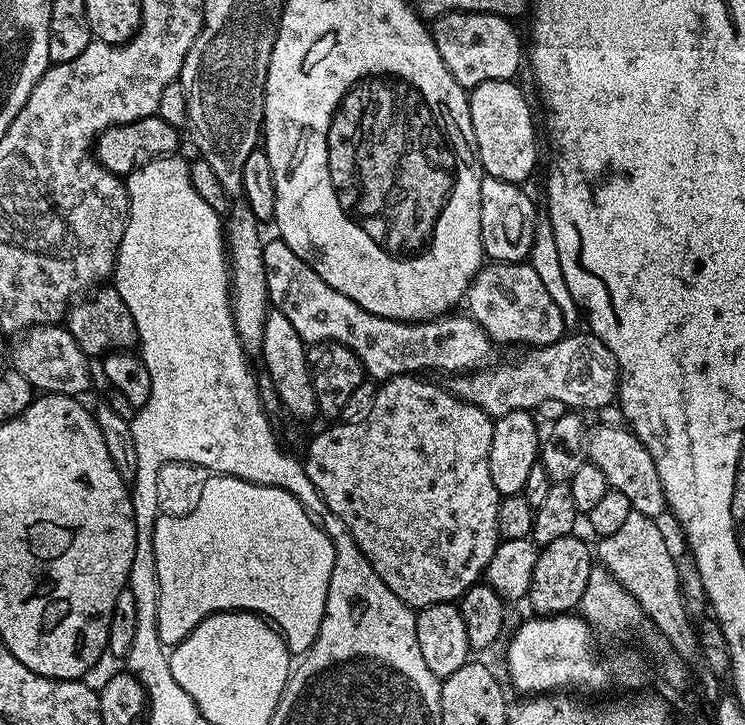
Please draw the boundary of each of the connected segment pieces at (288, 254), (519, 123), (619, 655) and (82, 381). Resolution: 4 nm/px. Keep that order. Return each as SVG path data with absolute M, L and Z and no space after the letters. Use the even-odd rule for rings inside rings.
M273 238L272 241L269 239L265 243L264 265L269 277L274 278L275 307L282 314L286 314L286 318L290 318L290 326L298 330L305 345L341 344L346 346L360 359L365 373L371 379L373 376L376 382L391 380L393 376L432 374L428 372L448 372L447 374L475 372L477 368L485 367L493 359L491 356L494 342L471 315L449 314L437 316L434 320L405 322L370 314L362 306L358 306L358 302L346 298L346 294L338 294L338 290L331 288L310 265L302 262L302 258L298 258L298 254L294 254L294 250L290 250L290 246L286 246L286 242L279 238Z
M516 80L482 82L468 92L468 105L470 122L476 139L476 154L480 158L481 168L496 180L523 185L524 179L536 168L536 124L532 121L532 108L518 85Z
M576 614L542 616L533 615L512 636L508 644L508 676L520 694L556 694L561 690L577 688L580 692L600 692L603 688L640 688L644 684L644 660L636 652L612 652L603 656L596 652L592 641L593 629Z
M41 324L38 328L29 328L27 333L21 335L17 340L20 341L17 342L16 349L12 352L11 367L18 374L22 374L22 378L26 378L26 382L30 382L33 389L44 394L61 392L64 396L83 397L83 392L92 384L92 368L88 365L91 364L90 357L81 350L67 327L60 324Z

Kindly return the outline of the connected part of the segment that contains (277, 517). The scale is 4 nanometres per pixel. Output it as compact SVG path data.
M244 479L212 480L206 484L199 508L190 520L202 520L202 538L182 538L194 522L164 519L156 529L154 562L158 570L158 638L165 646L180 644L208 616L217 612L250 612L271 622L292 654L303 654L316 641L324 617L336 548L298 498L280 488Z

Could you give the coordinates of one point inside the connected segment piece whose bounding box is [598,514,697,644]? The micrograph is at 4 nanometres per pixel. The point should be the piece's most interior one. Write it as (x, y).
(635, 555)

